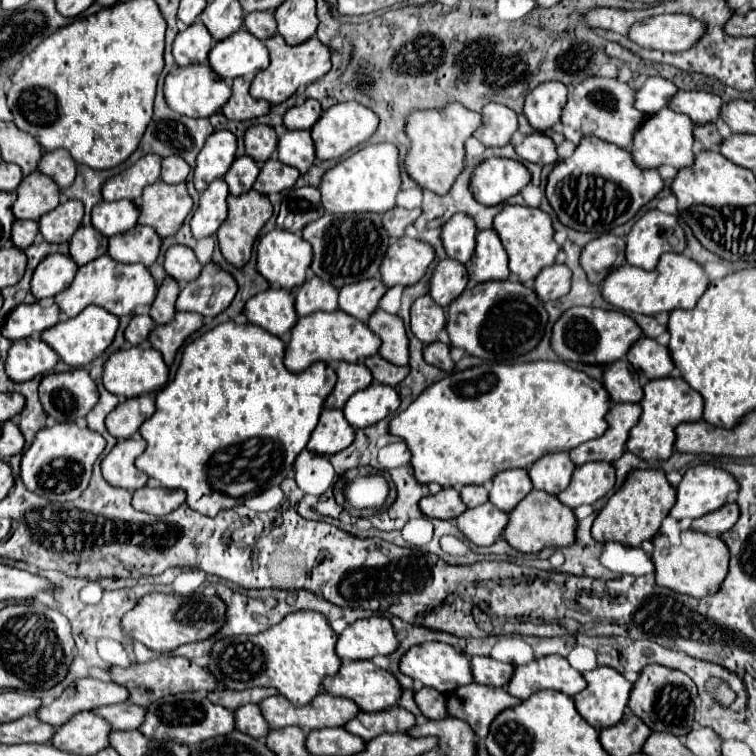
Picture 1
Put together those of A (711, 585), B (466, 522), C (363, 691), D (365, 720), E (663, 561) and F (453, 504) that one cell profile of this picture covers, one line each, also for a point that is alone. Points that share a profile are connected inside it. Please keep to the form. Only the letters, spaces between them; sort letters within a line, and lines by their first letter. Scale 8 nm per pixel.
A E
B
C
D
F

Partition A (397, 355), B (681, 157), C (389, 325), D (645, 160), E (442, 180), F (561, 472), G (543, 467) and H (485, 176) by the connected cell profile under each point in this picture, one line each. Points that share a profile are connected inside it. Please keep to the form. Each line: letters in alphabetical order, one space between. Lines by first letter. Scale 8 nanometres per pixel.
A C
B D
E
F G
H

